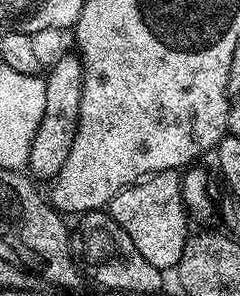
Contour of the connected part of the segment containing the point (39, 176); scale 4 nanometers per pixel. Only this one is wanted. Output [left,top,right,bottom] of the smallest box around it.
[26,56,84,182]

